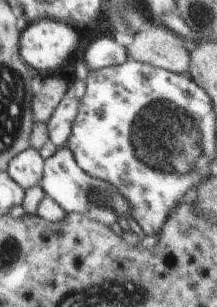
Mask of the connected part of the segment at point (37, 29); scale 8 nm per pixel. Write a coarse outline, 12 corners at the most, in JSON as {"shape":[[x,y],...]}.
{"shape":[[28,23],[19,54],[35,71],[55,72],[77,50],[75,27]]}

